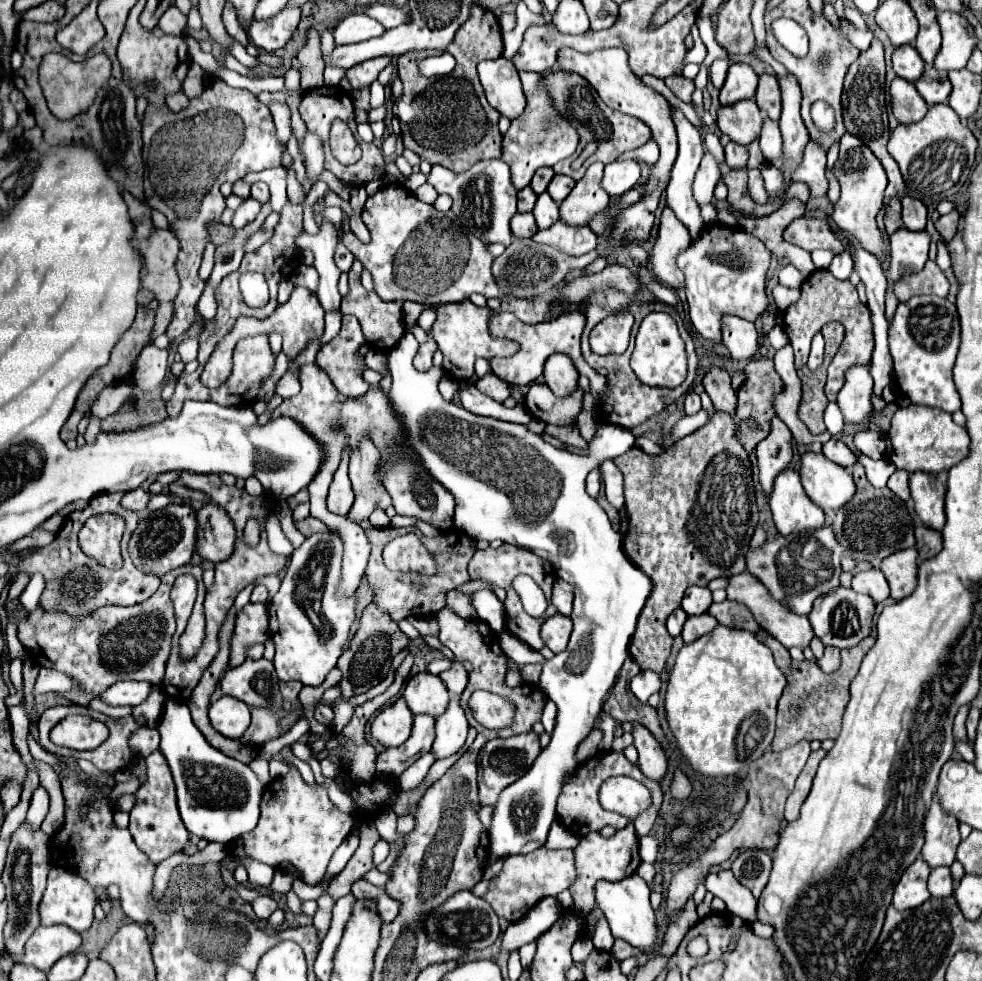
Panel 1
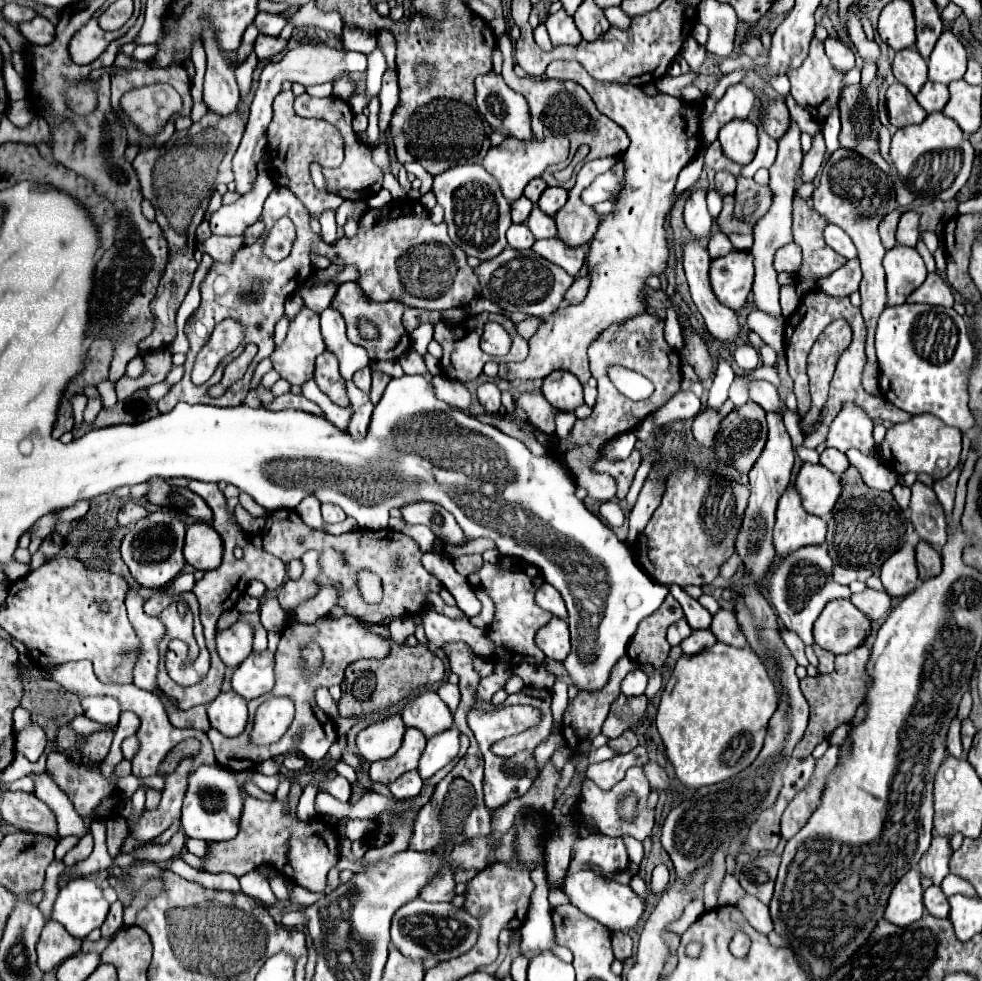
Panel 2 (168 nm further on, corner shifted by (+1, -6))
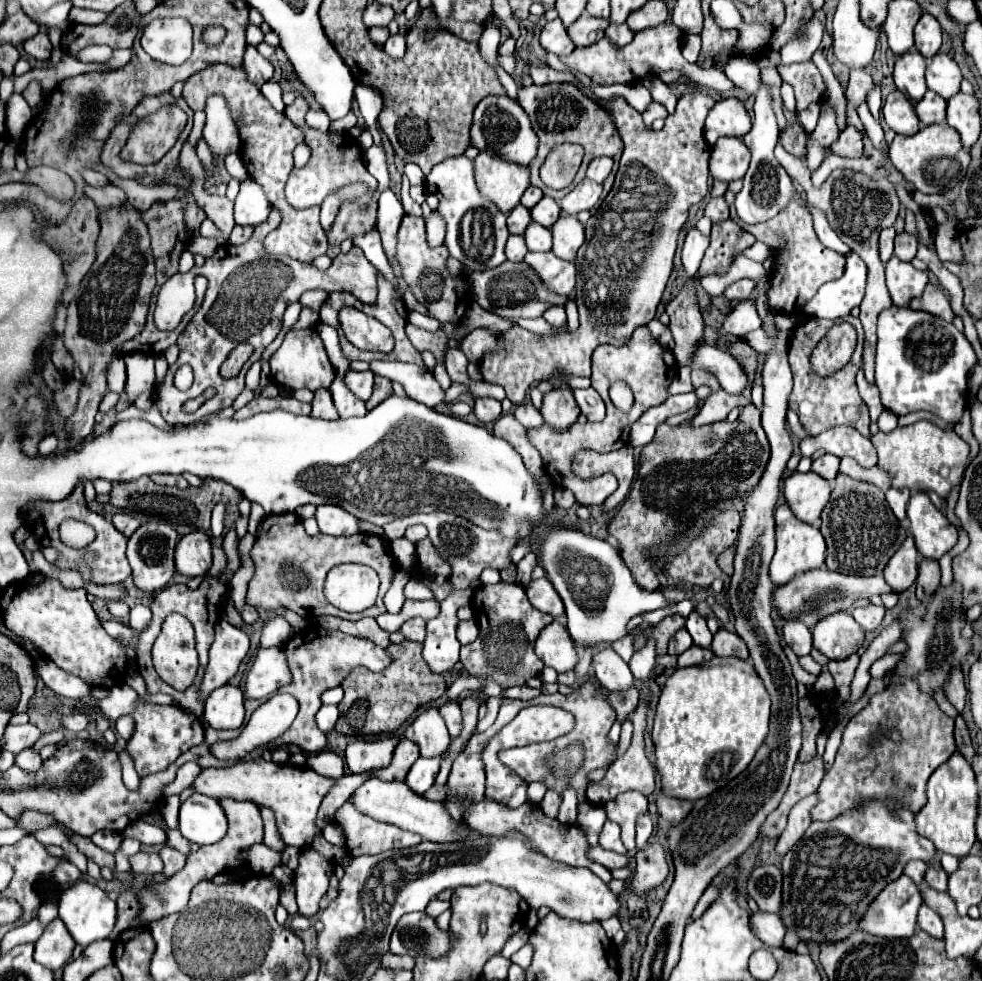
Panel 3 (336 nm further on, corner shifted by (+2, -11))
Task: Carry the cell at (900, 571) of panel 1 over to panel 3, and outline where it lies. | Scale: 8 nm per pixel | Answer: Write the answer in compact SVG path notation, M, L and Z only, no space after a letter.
M907 535L905 543L899 547L899 551L889 559L889 563L883 569L885 581L895 593L901 593L909 589L917 579L917 549L911 535Z

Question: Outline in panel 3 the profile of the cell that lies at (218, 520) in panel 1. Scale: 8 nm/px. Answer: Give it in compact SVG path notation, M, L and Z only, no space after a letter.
M193 531L181 537L175 549L177 573L187 577L201 577L211 569L211 563L213 563L213 553L207 533Z

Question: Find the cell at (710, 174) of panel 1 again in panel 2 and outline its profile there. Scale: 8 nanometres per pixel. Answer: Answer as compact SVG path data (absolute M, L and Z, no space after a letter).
M692 190L684 206L684 222L686 228L698 238L704 240L712 232L712 216L706 208L706 194L702 190Z

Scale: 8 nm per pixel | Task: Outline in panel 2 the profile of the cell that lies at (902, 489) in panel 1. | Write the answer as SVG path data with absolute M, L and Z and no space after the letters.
M904 484L894 486L894 488L892 488L892 496L896 498L896 502L898 502L898 506L900 506L902 510L908 508L908 502L910 502L910 488L908 488L908 486L904 486Z

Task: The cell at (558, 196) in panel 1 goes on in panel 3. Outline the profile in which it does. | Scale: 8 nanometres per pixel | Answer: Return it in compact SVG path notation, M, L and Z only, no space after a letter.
M543 197L533 209L531 209L531 217L533 221L541 223L543 227L551 227L557 219L559 219L559 205L553 197Z

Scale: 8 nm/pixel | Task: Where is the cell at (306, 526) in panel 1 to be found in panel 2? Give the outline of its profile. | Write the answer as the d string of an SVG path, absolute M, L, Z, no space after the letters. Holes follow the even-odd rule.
M276 510L276 512L270 512L266 514L266 524L264 524L264 530L262 530L262 538L264 538L264 550L268 550L268 554L274 554L278 556L282 562L290 562L292 558L302 558L304 552L308 550L316 550L320 554L320 588L324 586L334 586L340 596L338 596L338 606L348 614L348 616L354 616L362 622L388 622L392 618L398 618L398 616L410 616L410 614L418 614L420 610L426 608L426 594L428 592L440 592L442 590L442 584L440 580L436 580L432 574L428 574L424 570L424 566L420 564L420 558L422 558L422 550L418 548L418 544L404 536L402 532L394 532L394 530L352 530L352 532L346 532L346 534L340 534L340 536L332 536L332 534L326 534L322 530L310 530L308 526L304 526L302 518L296 514L296 510ZM358 570L372 570L376 572L380 578L382 578L382 584L384 584L384 598L380 604L366 604L360 594L358 594L358 588L356 588L356 582L354 582L354 576Z

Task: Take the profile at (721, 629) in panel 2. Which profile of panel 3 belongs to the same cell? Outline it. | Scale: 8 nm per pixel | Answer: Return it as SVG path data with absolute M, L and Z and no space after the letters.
M719 629L715 635L713 635L713 643L711 643L711 649L715 655L719 657L725 657L725 655L733 655L733 657L739 657L739 659L747 659L749 653L747 653L747 645L743 643L743 639L727 629Z

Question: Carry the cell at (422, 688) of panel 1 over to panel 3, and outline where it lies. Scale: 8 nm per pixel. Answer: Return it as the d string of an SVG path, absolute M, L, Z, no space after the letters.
M435 707L425 709L403 733L403 737L415 741L421 749L421 757L439 757L449 747L449 731Z

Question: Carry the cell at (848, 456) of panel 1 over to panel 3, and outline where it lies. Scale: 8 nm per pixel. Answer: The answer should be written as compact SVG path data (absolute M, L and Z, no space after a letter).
M829 453L827 455L821 455L819 459L813 461L811 471L815 471L817 475L821 475L823 479L833 481L837 477L837 473L839 473L839 457L829 455Z

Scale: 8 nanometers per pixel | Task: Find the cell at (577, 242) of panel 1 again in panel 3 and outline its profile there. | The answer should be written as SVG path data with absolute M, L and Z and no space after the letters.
M529 251L525 255L525 263L529 263L535 273L559 295L571 295L575 289L575 265L563 261L553 255L553 251Z

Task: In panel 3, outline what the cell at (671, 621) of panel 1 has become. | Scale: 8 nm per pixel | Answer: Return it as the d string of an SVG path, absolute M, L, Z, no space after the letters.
M679 629L671 639L669 639L669 655L681 655L693 645L691 635L685 629Z

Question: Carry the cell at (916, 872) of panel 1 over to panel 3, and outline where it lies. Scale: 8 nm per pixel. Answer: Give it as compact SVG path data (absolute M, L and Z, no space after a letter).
M901 875L897 881L889 883L879 897L875 899L875 903L871 903L871 907L867 909L867 915L863 915L859 929L871 933L871 935L879 935L885 939L903 939L903 937L911 937L917 929L917 909L921 907L923 897L917 889L917 885L913 883L911 877Z

